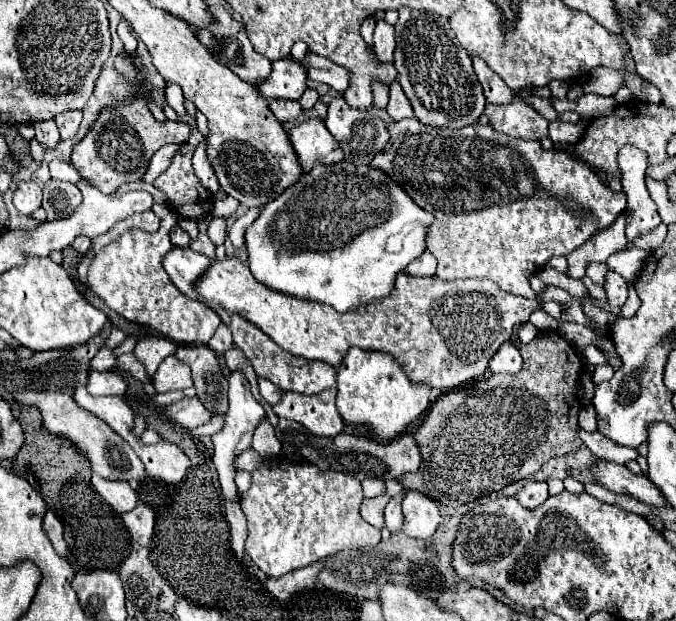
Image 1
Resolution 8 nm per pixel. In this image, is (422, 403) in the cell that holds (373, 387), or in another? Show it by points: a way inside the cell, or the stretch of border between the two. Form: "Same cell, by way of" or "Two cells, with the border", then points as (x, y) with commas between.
Same cell, by way of (400, 390)

